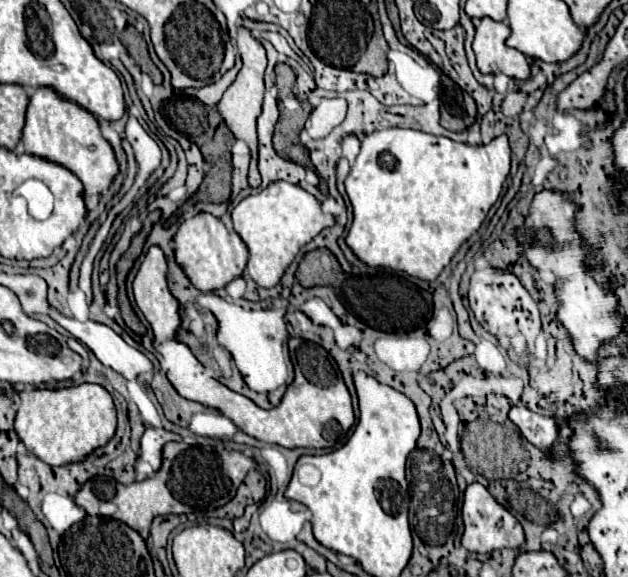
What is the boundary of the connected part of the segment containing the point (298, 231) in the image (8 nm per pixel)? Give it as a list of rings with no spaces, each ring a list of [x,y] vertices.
[[[272,182],[262,192],[250,194],[240,204],[236,204],[232,210],[232,222],[236,234],[242,238],[250,252],[250,278],[262,288],[272,288],[280,282],[284,270],[296,258],[298,250],[316,234],[320,234],[320,230],[334,224],[334,216],[324,214],[320,202],[298,184]]]

